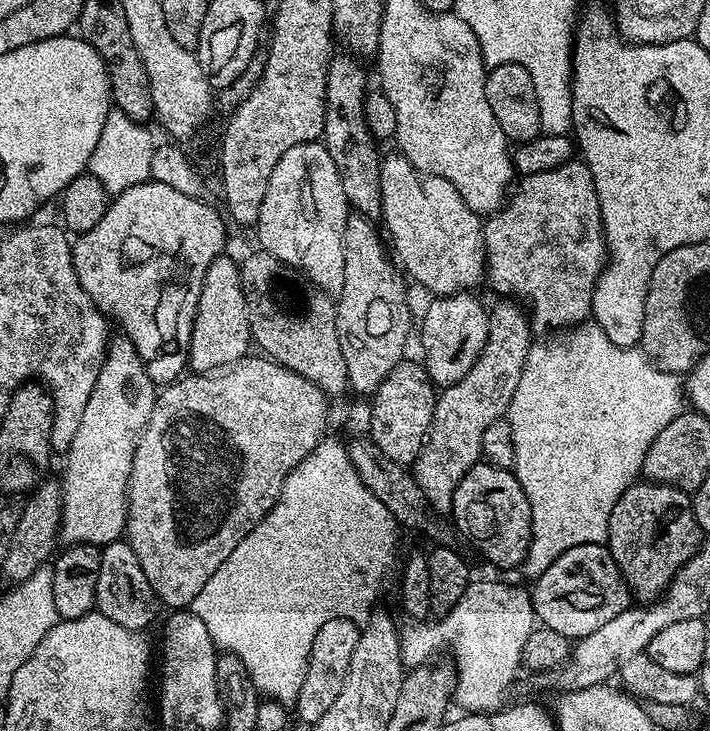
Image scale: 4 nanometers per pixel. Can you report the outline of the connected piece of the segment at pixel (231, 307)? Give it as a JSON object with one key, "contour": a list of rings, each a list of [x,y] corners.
{"contour":[[[222,254],[214,258],[214,262],[210,262],[202,290],[198,294],[198,310],[190,334],[188,368],[196,374],[227,368],[249,355],[252,343],[252,326],[248,318],[246,298],[242,294],[240,264],[232,261],[228,254]]]}

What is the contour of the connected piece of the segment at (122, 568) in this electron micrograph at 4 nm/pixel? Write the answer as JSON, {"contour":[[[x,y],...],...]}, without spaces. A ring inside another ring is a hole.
{"contour":[[[121,538],[103,545],[100,548],[100,557],[102,567],[98,569],[95,611],[110,618],[110,622],[118,622],[118,626],[126,630],[148,630],[156,620],[156,611],[161,611],[162,605],[154,594],[154,586],[150,586],[150,578],[146,578],[146,573],[138,562],[138,554],[134,554],[127,539]]]}

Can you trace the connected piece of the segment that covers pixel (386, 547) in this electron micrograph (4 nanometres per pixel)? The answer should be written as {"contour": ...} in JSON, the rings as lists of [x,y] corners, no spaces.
{"contour":[[[331,438],[322,439],[318,442],[318,446],[314,446],[314,450],[310,450],[310,454],[306,454],[306,458],[302,458],[302,462],[298,462],[298,466],[294,466],[270,514],[266,514],[266,518],[262,518],[262,522],[258,522],[258,526],[254,526],[254,530],[250,530],[250,534],[246,534],[246,538],[242,538],[242,542],[234,546],[234,554],[230,554],[230,558],[226,558],[226,562],[222,562],[222,566],[218,566],[218,570],[210,574],[210,582],[206,582],[202,590],[198,590],[198,598],[190,605],[191,611],[195,612],[198,618],[202,618],[202,622],[206,622],[206,630],[210,634],[212,643],[221,653],[232,652],[242,660],[257,693],[281,705],[291,705],[296,699],[298,690],[302,690],[310,650],[314,646],[314,634],[318,634],[318,629],[326,622],[330,622],[330,618],[346,618],[363,625],[377,607],[376,599],[384,588],[388,568],[396,564],[396,532],[398,533],[396,519],[390,514],[390,510],[386,510],[386,506],[382,506],[382,502],[378,502],[378,498],[374,498],[374,494],[370,494],[370,490],[366,490],[366,482],[358,478],[358,470],[354,470],[354,462],[350,462],[347,447]]]}

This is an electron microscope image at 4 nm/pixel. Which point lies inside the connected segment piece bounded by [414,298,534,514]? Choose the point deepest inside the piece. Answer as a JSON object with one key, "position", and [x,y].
{"position":[464,412]}

